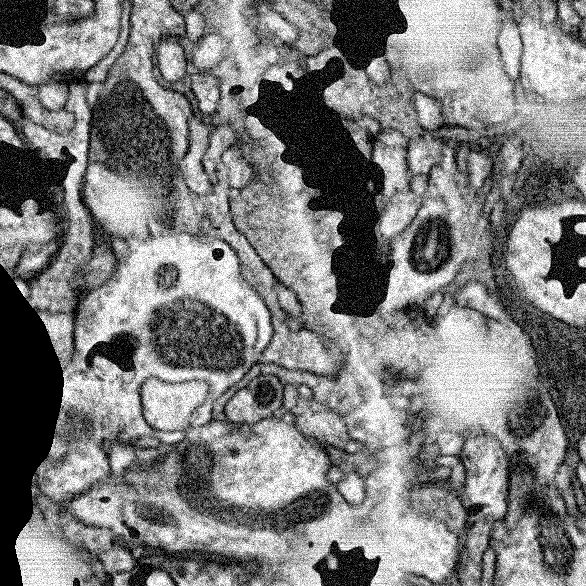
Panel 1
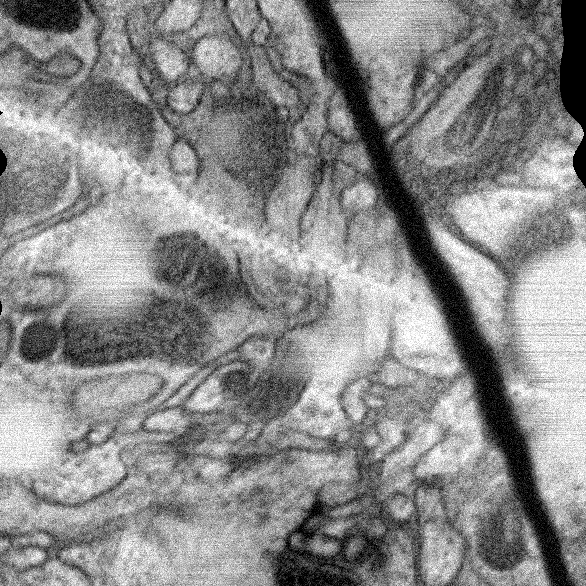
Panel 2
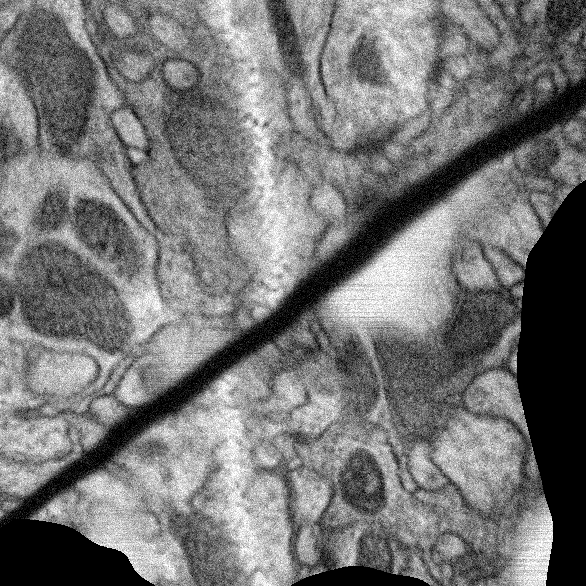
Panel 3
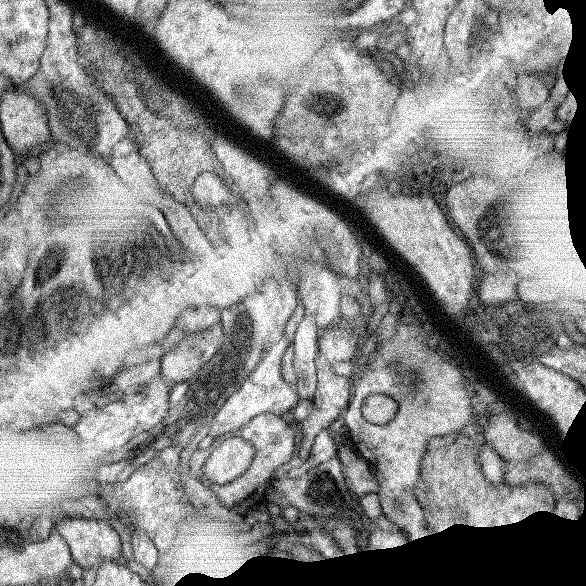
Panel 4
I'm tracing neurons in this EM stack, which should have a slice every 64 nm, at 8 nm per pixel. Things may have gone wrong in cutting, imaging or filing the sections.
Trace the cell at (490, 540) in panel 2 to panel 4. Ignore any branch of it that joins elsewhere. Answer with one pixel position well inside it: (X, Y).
(464, 512)

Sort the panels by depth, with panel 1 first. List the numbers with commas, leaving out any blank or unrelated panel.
1, 3, 2, 4

